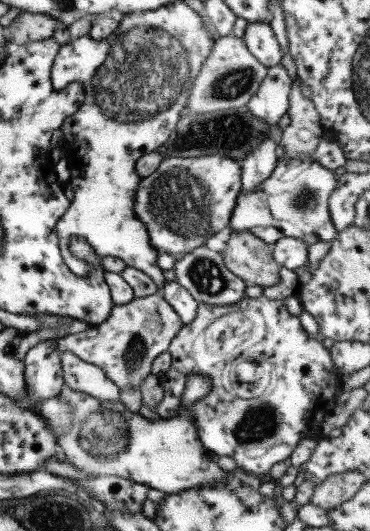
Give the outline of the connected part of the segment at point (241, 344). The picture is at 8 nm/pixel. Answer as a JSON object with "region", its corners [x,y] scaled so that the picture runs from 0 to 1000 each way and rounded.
{"region":[[[657,556],[641,573],[624,571],[608,578],[535,571],[527,595],[516,606],[489,612],[473,627],[470,648],[449,659],[462,670],[462,685],[454,699],[432,718],[441,731],[441,748],[422,768],[414,770],[430,789],[462,789],[489,776],[500,778],[500,766],[489,774],[489,742],[500,731],[505,704],[538,704],[559,708],[568,719],[592,712],[592,693],[603,693],[624,678],[716,678],[732,685],[732,719],[695,750],[641,750],[619,738],[608,738],[603,727],[570,723],[565,740],[549,751],[527,755],[511,766],[514,791],[527,798],[532,825],[543,840],[562,853],[586,859],[619,859],[630,863],[638,878],[684,895],[727,889],[727,881],[749,870],[778,870],[781,857],[800,836],[816,825],[857,823],[873,787],[895,780],[905,761],[900,742],[919,731],[922,704],[905,697],[892,676],[892,663],[868,650],[868,642],[851,642],[846,633],[830,627],[808,608],[808,599],[776,588],[765,574],[765,563],[730,565],[714,556],[676,561]]]}

